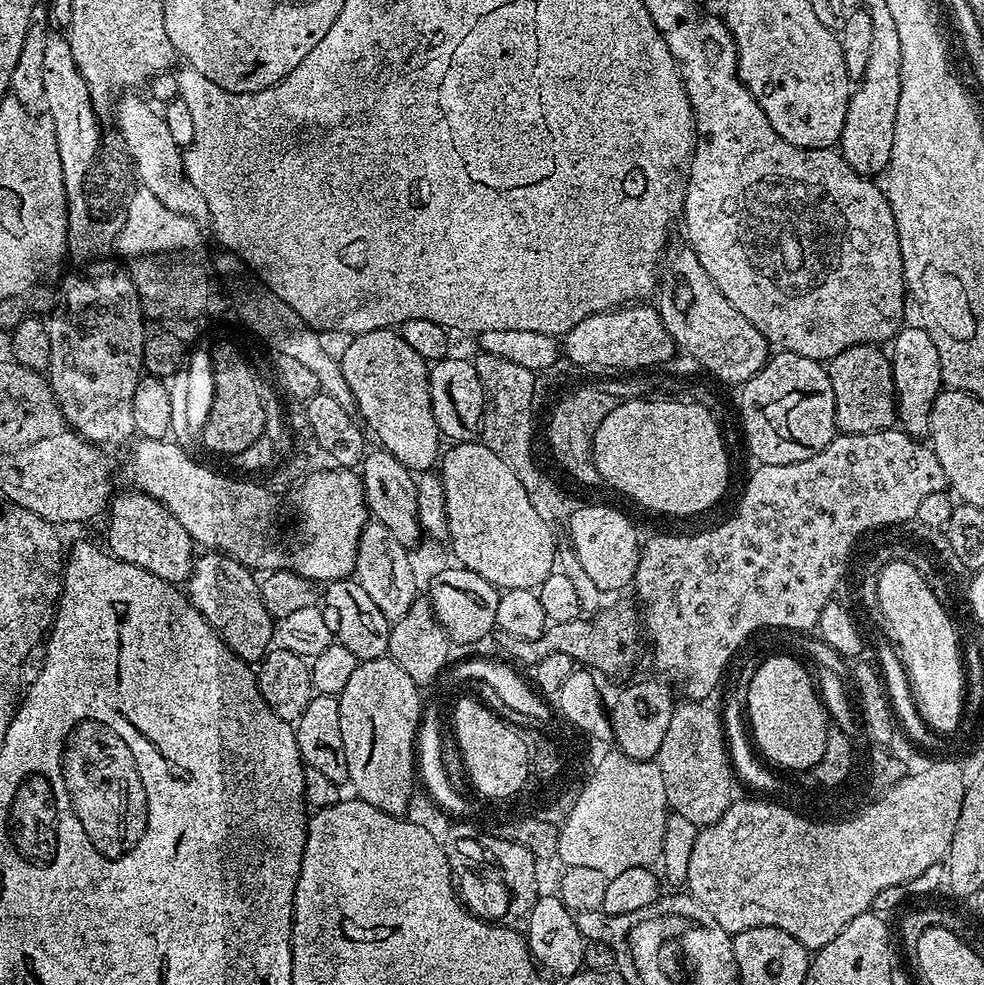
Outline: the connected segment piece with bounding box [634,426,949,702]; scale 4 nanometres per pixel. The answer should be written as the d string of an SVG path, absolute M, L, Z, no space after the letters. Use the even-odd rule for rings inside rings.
M899 427L883 428L877 432L845 432L838 434L814 458L806 458L802 462L789 464L760 464L752 472L748 485L744 488L744 497L736 508L736 513L729 520L721 522L717 528L709 532L696 532L693 536L652 536L643 541L640 549L640 561L636 567L634 589L640 599L639 607L642 609L642 628L646 633L646 640L652 643L652 660L656 668L669 681L678 680L689 701L704 702L708 695L720 684L720 675L724 667L732 660L732 655L755 634L759 628L793 628L797 634L807 633L807 628L815 629L819 622L819 615L829 601L837 594L836 587L844 576L844 567L848 564L848 555L856 544L856 539L863 532L871 528L887 528L899 526L908 520L916 520L916 511L922 501L935 492L945 491L949 487L946 474L942 470L942 462L938 462L936 453L923 439L912 436Z

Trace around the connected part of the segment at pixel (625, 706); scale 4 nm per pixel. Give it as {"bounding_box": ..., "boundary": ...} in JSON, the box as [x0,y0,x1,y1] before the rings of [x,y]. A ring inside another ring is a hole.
{"bounding_box":[609,680,676,760],"boundary":[[[660,680],[636,682],[620,691],[609,709],[612,724],[612,738],[616,740],[617,749],[635,760],[652,760],[660,752],[662,739],[673,717],[676,698],[673,698],[671,685]]]}

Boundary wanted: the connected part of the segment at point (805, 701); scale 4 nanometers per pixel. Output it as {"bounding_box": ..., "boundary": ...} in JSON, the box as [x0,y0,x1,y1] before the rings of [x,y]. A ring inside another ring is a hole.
{"bounding_box":[746,656,830,769],"boundary":[[[768,656],[756,672],[751,673],[752,681],[746,691],[748,697],[747,723],[750,725],[750,736],[755,747],[761,753],[765,752],[776,764],[784,768],[810,769],[822,758],[826,750],[827,740],[830,737],[830,720],[826,709],[818,695],[817,685],[813,677],[792,656]]]}

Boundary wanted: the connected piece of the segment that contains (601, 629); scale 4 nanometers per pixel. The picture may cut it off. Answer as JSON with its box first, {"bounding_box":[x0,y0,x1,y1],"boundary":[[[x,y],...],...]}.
{"bounding_box":[500,608,642,677],"boundary":[[[616,608],[613,612],[604,610],[591,619],[581,618],[570,622],[549,623],[544,633],[533,640],[519,640],[513,636],[501,635],[500,644],[514,659],[521,660],[528,666],[534,666],[542,658],[546,658],[546,654],[557,652],[570,654],[570,658],[577,665],[588,670],[595,670],[601,677],[602,675],[620,676],[623,672],[630,671],[640,656],[642,632],[638,627],[637,609],[633,608]]]}

